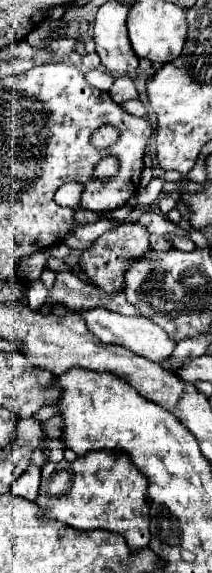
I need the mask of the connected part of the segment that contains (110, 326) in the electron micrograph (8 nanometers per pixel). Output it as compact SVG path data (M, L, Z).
M96 307L96 309L90 309L86 313L80 313L84 317L84 321L88 323L90 331L104 343L116 343L116 345L122 345L150 361L158 361L162 363L164 359L170 357L170 351L174 351L176 343L166 335L166 331L162 327L158 327L156 323L152 323L150 319L144 319L144 317L126 317L126 315L118 315L114 311L108 311L108 309L102 309L102 307Z

